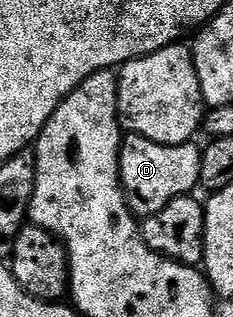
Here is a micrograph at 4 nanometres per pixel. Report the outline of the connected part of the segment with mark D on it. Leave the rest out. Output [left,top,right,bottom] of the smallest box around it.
[119,133,203,219]

